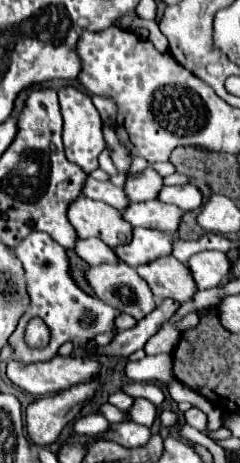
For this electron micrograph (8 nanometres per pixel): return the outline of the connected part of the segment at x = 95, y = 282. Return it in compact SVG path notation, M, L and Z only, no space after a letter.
M123 262L91 266L85 270L85 280L99 300L131 314L135 320L141 320L155 308L153 292L147 288L147 282L135 268Z

